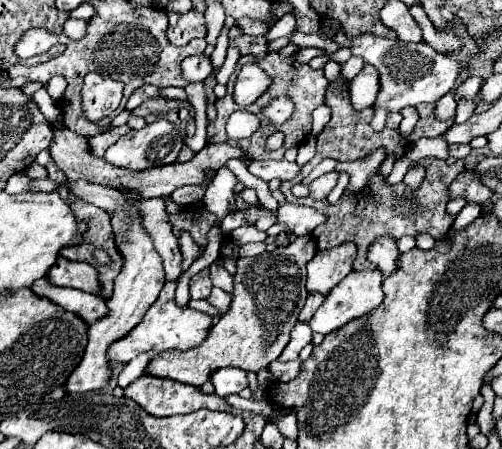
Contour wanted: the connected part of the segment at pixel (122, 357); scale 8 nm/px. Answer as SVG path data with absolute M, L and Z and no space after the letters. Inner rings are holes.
M165 282L157 302L143 316L143 322L139 322L139 326L135 326L135 330L131 330L127 336L115 340L107 348L109 362L127 364L141 352L165 352L171 348L187 350L187 348L193 348L205 340L209 328L213 326L213 318L203 312L195 312L191 308L179 308L175 304L175 288L177 288L177 282Z

